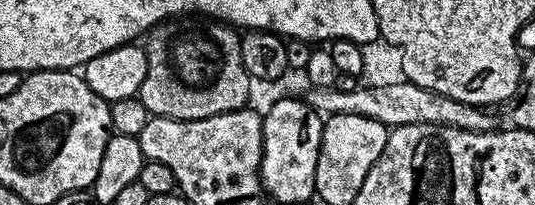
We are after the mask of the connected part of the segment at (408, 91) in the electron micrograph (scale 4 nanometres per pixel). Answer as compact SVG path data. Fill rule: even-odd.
M410 81L404 83L385 84L384 87L372 87L363 84L356 91L336 91L332 89L309 90L310 94L304 97L306 104L311 105L319 115L343 113L344 115L364 115L368 119L376 119L380 124L387 127L395 125L411 125L412 123L428 123L429 125L448 125L463 129L464 131L476 131L477 133L489 133L495 128L493 112L477 105L460 103L460 99L448 99L448 95L440 95L436 91L428 91L424 87L414 85Z

